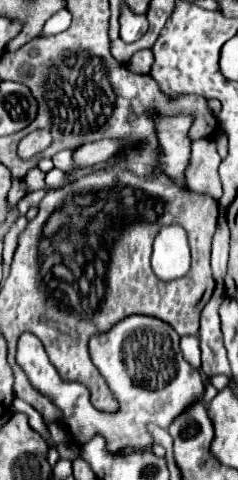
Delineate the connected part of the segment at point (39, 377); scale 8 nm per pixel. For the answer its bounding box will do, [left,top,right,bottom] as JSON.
[16,316,202,452]

